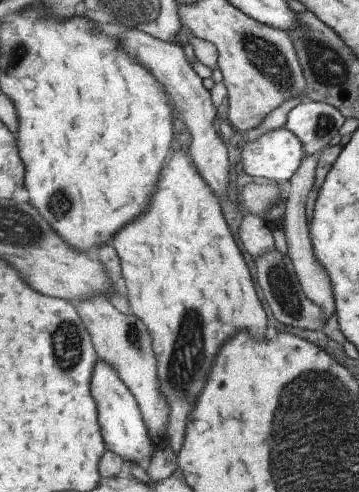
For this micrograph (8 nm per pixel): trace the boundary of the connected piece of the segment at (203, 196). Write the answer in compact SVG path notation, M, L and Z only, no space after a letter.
M175 150L168 157L167 165L161 166L157 174L159 182L157 192L151 198L151 208L141 218L125 224L115 236L111 236L109 243L118 257L123 291L131 306L131 315L139 318L149 332L151 350L157 364L159 392L171 406L163 443L173 452L179 453L187 416L195 404L195 398L199 396L199 390L205 384L203 380L211 370L217 350L223 342L241 330L245 330L255 340L263 340L267 320L245 260L221 214L218 198L195 170L187 152Z

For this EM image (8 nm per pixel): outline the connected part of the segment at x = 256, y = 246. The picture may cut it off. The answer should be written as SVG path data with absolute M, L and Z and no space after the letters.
M245 214L239 226L239 240L249 256L257 258L274 247L272 228L258 215Z

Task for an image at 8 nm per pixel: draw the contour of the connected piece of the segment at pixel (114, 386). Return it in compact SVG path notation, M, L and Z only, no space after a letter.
M99 358L93 364L89 390L91 390L91 398L95 402L95 408L97 408L97 422L99 422L105 449L115 453L123 462L145 466L153 456L155 444L150 440L148 431L142 423L141 414L131 392L119 380L117 372Z

